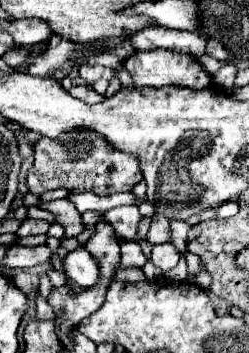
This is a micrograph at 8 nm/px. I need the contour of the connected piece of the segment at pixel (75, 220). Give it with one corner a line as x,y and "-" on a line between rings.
59,199
59,201
51,201
51,203
41,203
41,209
47,209
57,217
57,223
63,225
67,239
77,237
85,231
81,213
75,209
75,205
71,201

